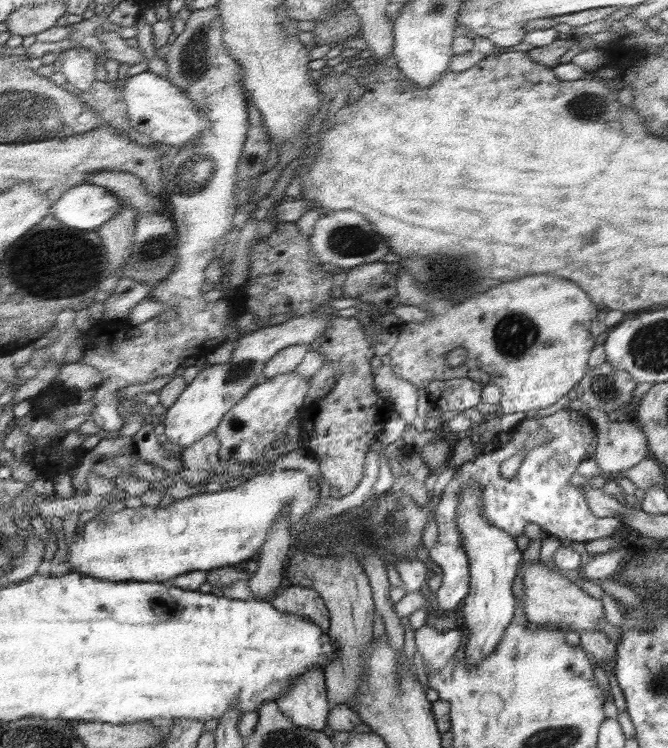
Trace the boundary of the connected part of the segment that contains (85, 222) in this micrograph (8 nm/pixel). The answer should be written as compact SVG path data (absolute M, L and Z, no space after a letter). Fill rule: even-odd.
M80 184L65 189L64 195L51 206L51 215L70 228L96 231L120 213L122 200L110 190L94 184Z

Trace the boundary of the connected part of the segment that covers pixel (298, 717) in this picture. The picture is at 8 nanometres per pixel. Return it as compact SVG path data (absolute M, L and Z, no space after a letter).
M312 669L306 675L298 677L274 702L280 708L280 712L288 716L296 727L322 731L326 728L328 713L330 713L323 670Z

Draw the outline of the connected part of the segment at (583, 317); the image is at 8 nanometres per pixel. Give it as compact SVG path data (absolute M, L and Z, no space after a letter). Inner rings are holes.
M537 273L536 276L526 276L526 278L520 278L520 280L512 280L512 282L504 282L496 288L490 288L486 292L482 292L480 296L474 296L474 298L468 298L466 302L462 304L452 304L450 300L434 300L434 302L428 302L424 304L422 309L428 311L431 317L428 317L424 322L411 322L411 323L398 323L397 325L383 326L377 324L377 330L379 333L374 336L372 333L367 334L367 339L371 348L375 351L375 355L382 360L384 366L389 366L392 372L399 376L402 380L411 382L417 388L426 388L427 384L430 384L433 380L450 380L452 378L471 378L483 387L488 384L495 384L501 388L502 398L500 401L501 410L500 414L514 414L515 412L530 412L530 410L540 410L540 408L548 408L552 404L560 404L560 400L564 400L564 396L570 396L571 398L579 393L581 386L580 380L587 374L588 371L593 369L590 366L590 352L592 349L603 341L603 338L594 336L590 331L590 325L593 320L596 320L596 316L600 316L600 306L592 302L592 298L588 298L588 294L578 288L578 284L575 281L568 280L566 277L554 276L551 273ZM458 347L465 348L468 351L467 361L462 366L452 367L446 362L446 354L451 352L453 348Z

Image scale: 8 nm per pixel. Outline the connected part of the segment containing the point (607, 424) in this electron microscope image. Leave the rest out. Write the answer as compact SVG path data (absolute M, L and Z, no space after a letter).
M590 409L588 418L599 432L594 460L600 470L620 473L650 456L648 440L638 423L626 418L612 422L600 409Z

